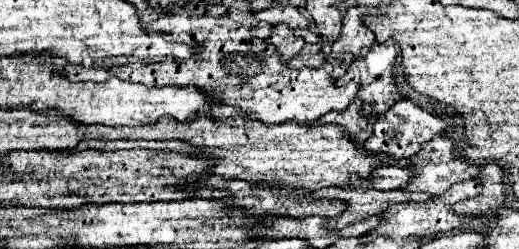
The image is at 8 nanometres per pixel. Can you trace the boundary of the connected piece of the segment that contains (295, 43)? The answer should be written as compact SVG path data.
M278 24L272 28L272 34L270 34L270 42L276 46L276 50L280 52L280 56L284 60L290 60L294 58L302 46L304 46L304 40L302 38L296 38L294 36L294 30L290 30L288 26L284 24Z

